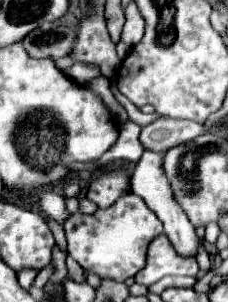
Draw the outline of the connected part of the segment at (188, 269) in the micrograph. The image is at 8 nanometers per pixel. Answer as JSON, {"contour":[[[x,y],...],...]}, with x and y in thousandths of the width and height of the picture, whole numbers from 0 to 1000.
{"contour":[[[702,775],[658,801],[640,881],[596,907],[596,934],[632,947],[684,940],[719,914],[860,914],[868,868],[860,854],[789,848],[746,808],[728,775]]]}

